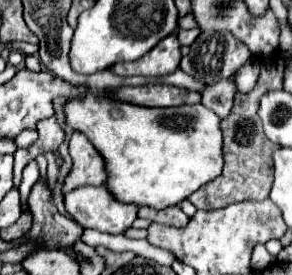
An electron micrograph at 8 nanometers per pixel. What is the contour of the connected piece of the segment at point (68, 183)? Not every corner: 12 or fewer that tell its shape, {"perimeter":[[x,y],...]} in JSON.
{"perimeter":[[72,133],[72,169],[62,193],[106,181],[102,157],[82,133]]}

